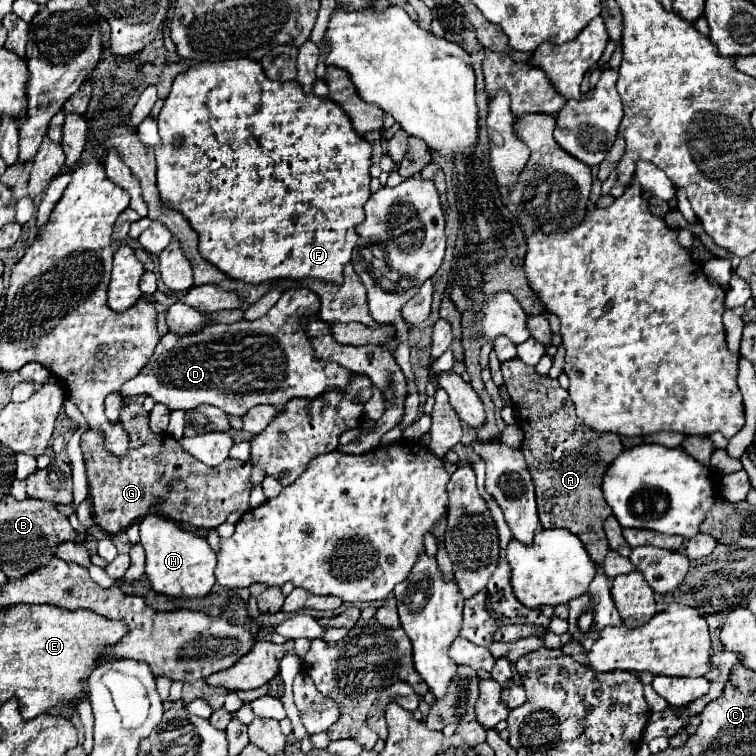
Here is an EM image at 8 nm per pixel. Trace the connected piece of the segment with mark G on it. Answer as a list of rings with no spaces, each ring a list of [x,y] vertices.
[[[139,403],[125,405],[119,421],[131,437],[129,453],[125,457],[107,453],[97,431],[85,431],[81,435],[81,449],[85,455],[89,497],[95,521],[107,533],[125,531],[131,523],[141,521],[149,513],[159,513],[193,527],[215,529],[227,519],[229,513],[249,511],[249,461],[225,459],[217,467],[203,465],[187,451],[183,451],[179,441],[169,433],[153,433],[149,429],[149,413]]]

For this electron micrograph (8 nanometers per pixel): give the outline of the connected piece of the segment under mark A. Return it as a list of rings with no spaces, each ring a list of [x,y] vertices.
[[[519,357],[501,365],[505,387],[519,413],[519,425],[525,433],[521,451],[535,483],[539,519],[545,529],[567,527],[583,541],[589,557],[603,563],[609,545],[603,531],[603,521],[611,515],[601,491],[601,479],[613,459],[623,451],[615,433],[601,433],[585,427],[573,411],[569,393],[549,375],[539,375],[535,367],[521,363]]]

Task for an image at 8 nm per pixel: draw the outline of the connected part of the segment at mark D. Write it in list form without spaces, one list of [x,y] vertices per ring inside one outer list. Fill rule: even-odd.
[[[289,289],[281,295],[281,299],[257,321],[237,321],[231,325],[209,325],[205,331],[197,331],[197,335],[173,335],[167,333],[159,339],[153,357],[145,365],[145,369],[133,377],[125,387],[121,387],[121,395],[151,395],[157,403],[167,405],[169,409],[195,409],[201,403],[215,405],[223,409],[227,415],[245,415],[253,405],[275,405],[283,407],[293,397],[317,397],[323,391],[345,387],[349,383],[351,371],[343,369],[337,363],[319,361],[313,353],[313,347],[301,327],[303,313],[319,313],[319,297],[311,289]]]

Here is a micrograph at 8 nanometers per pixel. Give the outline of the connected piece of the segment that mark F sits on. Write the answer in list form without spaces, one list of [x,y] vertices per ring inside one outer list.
[[[237,59],[237,61],[205,61],[189,71],[175,77],[169,97],[157,117],[159,135],[163,145],[155,149],[157,159],[157,187],[161,199],[173,209],[181,209],[185,219],[199,235],[199,253],[227,277],[245,283],[263,283],[271,279],[321,279],[327,283],[343,283],[343,269],[351,261],[353,247],[357,245],[355,227],[365,219],[363,205],[371,197],[369,191],[369,167],[371,167],[371,143],[367,143],[357,131],[353,131],[351,119],[337,107],[337,103],[317,97],[313,93],[303,93],[297,81],[271,81],[265,77],[259,61]]]

